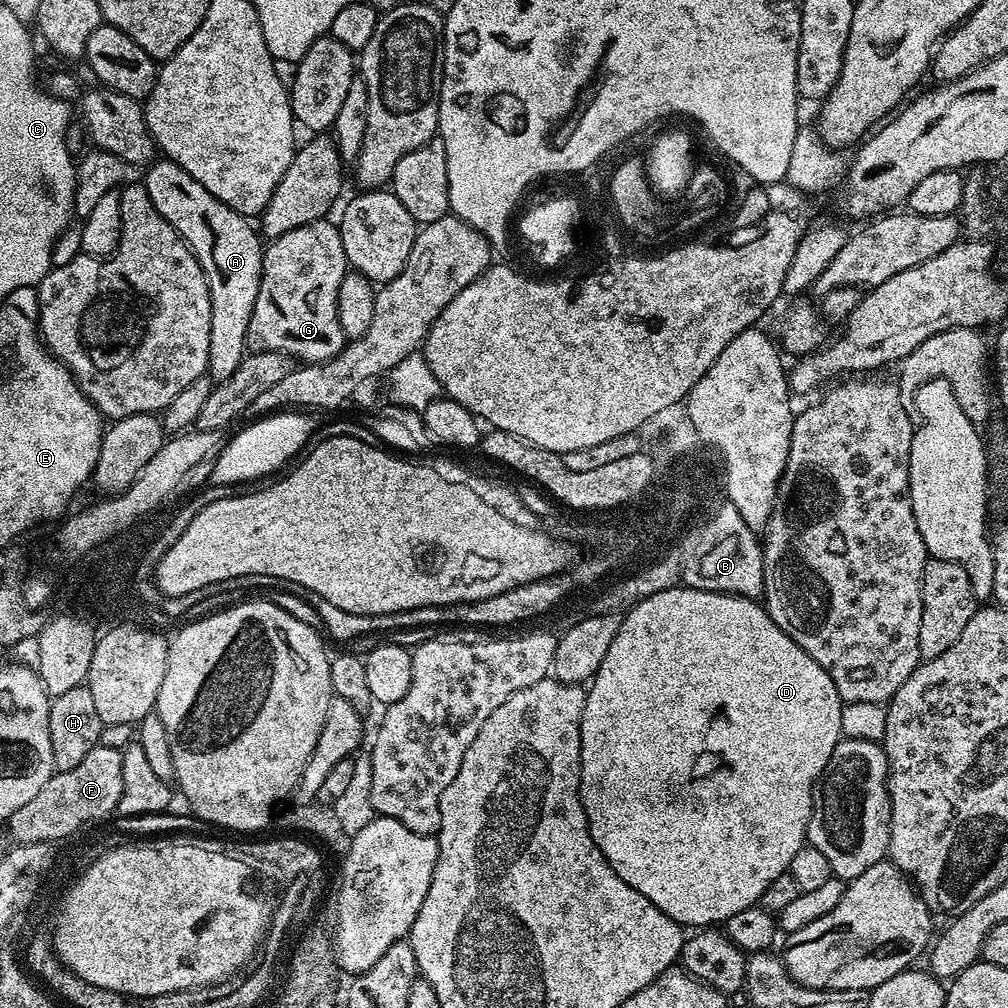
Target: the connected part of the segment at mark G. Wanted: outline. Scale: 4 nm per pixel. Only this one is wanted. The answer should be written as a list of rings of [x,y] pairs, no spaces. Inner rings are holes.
[[[331,219],[315,220],[306,226],[298,226],[294,230],[286,230],[286,234],[275,237],[265,247],[264,261],[262,262],[262,282],[258,286],[258,302],[254,302],[254,314],[250,314],[250,330],[248,331],[248,342],[253,349],[262,352],[284,352],[291,356],[293,361],[305,364],[320,364],[323,360],[333,360],[342,349],[346,339],[338,322],[338,286],[342,286],[342,278],[348,275],[350,265],[346,258],[346,250],[342,250],[342,238],[340,229]]]

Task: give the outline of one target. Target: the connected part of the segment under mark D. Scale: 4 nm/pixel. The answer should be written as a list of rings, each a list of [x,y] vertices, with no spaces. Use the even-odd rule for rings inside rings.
[[[677,586],[662,590],[660,593],[646,598],[640,604],[629,607],[623,613],[618,634],[614,634],[614,642],[610,642],[610,650],[606,650],[606,658],[602,658],[602,666],[598,666],[596,675],[592,677],[587,685],[584,709],[582,710],[582,726],[580,727],[580,801],[588,819],[588,829],[598,846],[598,850],[602,850],[602,854],[606,858],[606,862],[610,862],[614,874],[618,874],[618,878],[622,878],[622,882],[626,882],[626,886],[638,890],[638,894],[642,894],[642,898],[650,898],[650,902],[654,902],[654,906],[658,906],[658,910],[662,910],[662,914],[666,914],[685,929],[704,930],[709,926],[723,925],[725,920],[729,920],[734,914],[738,914],[738,910],[746,910],[753,907],[759,901],[760,895],[766,890],[766,886],[770,886],[770,882],[774,882],[774,878],[778,878],[778,874],[787,872],[790,866],[790,858],[794,858],[794,854],[798,854],[798,850],[804,847],[808,834],[810,814],[812,813],[812,798],[816,791],[816,781],[820,779],[826,762],[830,762],[830,754],[834,754],[834,746],[842,739],[843,709],[844,704],[840,699],[838,690],[834,686],[834,682],[830,678],[830,674],[826,674],[826,670],[822,670],[822,666],[818,666],[818,662],[814,662],[814,658],[810,658],[810,654],[806,654],[806,650],[802,650],[802,646],[798,646],[798,642],[790,639],[772,621],[768,609],[764,607],[763,603],[748,600],[744,596],[731,596],[721,592],[707,592],[697,588]]]

